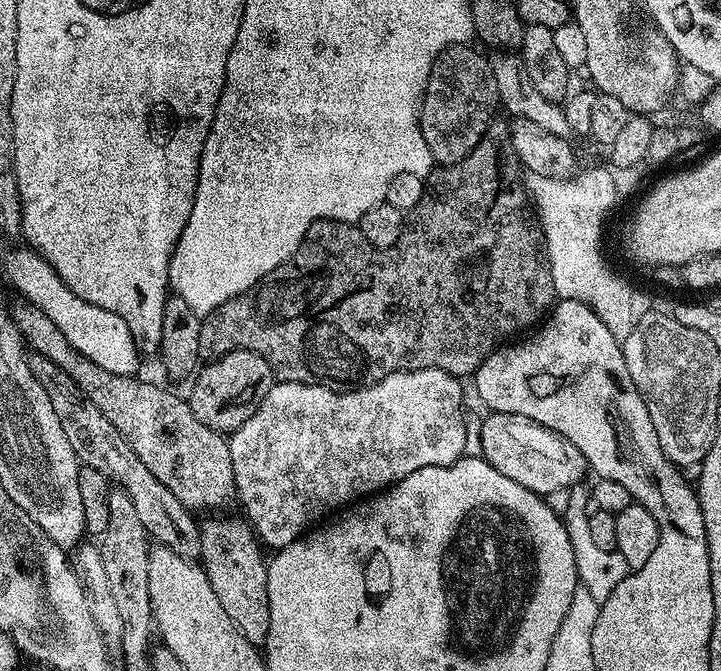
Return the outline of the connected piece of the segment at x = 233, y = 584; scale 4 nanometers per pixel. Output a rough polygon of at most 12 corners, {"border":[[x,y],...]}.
{"border":[[208,518],[202,567],[230,622],[270,630],[268,565],[243,519]]}

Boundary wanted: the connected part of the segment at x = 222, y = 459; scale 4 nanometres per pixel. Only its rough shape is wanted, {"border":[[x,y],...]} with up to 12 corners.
{"border":[[27,302],[10,312],[193,514],[237,499],[227,439],[183,395],[80,356]]}

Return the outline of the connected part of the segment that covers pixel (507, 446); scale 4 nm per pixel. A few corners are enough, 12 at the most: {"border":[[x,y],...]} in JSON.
{"border":[[488,412],[479,455],[547,498],[589,475],[562,434]]}

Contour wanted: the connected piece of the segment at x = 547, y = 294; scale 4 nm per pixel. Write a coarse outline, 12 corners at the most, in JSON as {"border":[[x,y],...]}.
{"border":[[507,119],[393,248],[314,221],[201,361],[471,377],[557,294]]}

